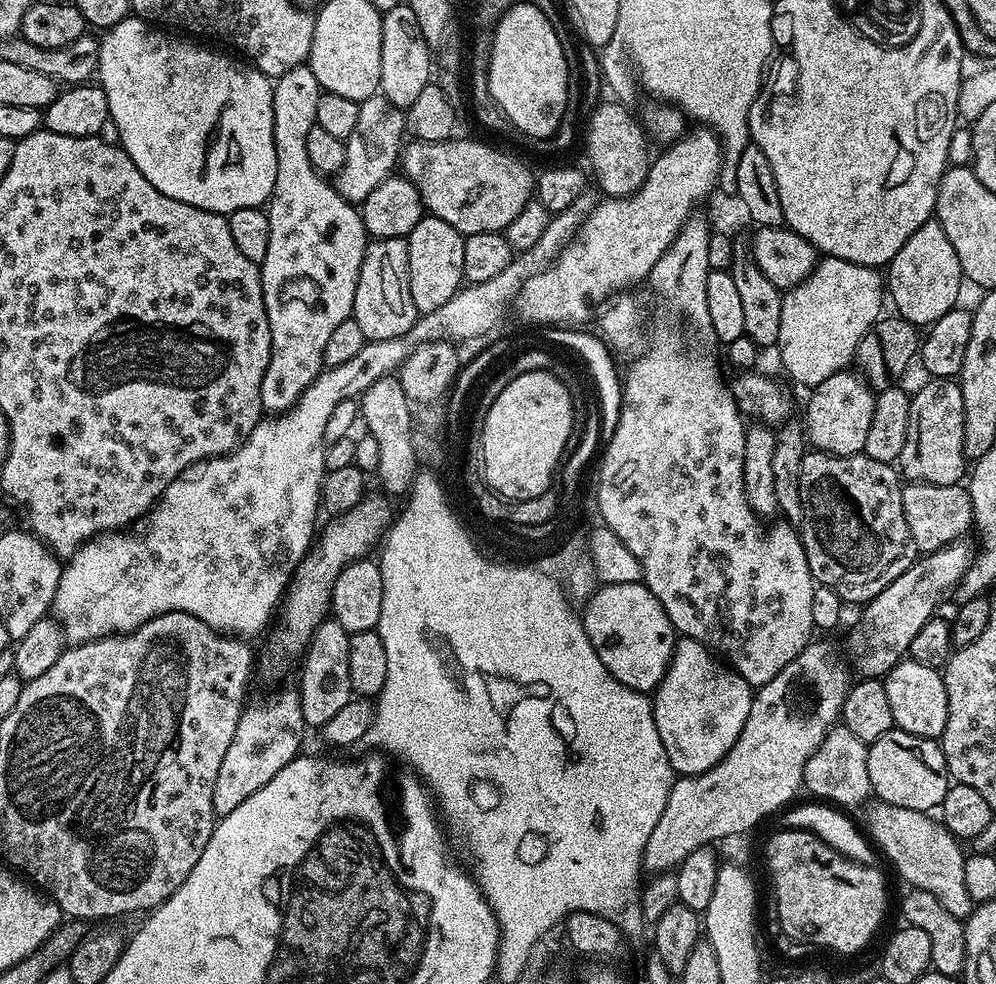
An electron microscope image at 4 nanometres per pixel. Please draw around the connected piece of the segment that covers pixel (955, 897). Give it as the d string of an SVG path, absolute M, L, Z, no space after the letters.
M881 800L869 803L867 808L867 835L877 849L880 847L884 851L885 858L896 867L897 874L908 886L934 894L934 898L938 898L954 918L967 920L974 905L966 886L966 852L960 849L961 841L927 812L906 810L906 806L890 806Z

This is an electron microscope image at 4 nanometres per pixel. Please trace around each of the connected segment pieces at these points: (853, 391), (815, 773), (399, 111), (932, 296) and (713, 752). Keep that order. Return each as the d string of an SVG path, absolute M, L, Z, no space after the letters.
M845 370L830 374L826 382L811 389L809 396L812 397L802 417L807 443L815 451L829 452L832 456L861 455L866 446L866 434L870 434L870 422L874 422L876 392L873 388L855 371Z
M842 722L837 723L806 762L803 787L809 788L816 795L813 797L831 802L844 810L851 810L855 804L863 805L872 796L870 770L866 766L867 757L868 745L862 742L862 738L850 734L850 730Z
M383 94L361 100L358 122L354 125L354 134L350 134L350 138L346 141L348 157L342 170L335 173L334 176L338 194L342 194L342 198L346 198L350 204L363 205L370 190L377 188L380 183L397 171L405 140L405 109L394 106L394 102L387 100Z
M935 218L918 226L918 230L906 238L906 246L902 246L902 250L898 250L898 254L894 254L892 261L886 265L886 292L890 304L905 320L917 326L931 326L935 320L942 318L942 314L957 307L960 284L964 283L958 254L954 254L954 246L950 246L946 230L942 230Z
M689 636L677 639L670 666L651 697L658 738L662 738L662 746L666 746L666 758L670 758L670 766L677 777L697 776L722 762L734 742L738 742L738 734L742 734L746 718L750 718L753 695L754 688L746 678L718 658L711 648Z

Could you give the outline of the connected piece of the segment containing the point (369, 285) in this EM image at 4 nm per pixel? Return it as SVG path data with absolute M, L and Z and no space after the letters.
M403 236L373 239L364 251L358 274L358 286L354 290L351 319L358 322L365 341L389 340L404 336L418 319L414 298L410 298L408 277L408 241Z

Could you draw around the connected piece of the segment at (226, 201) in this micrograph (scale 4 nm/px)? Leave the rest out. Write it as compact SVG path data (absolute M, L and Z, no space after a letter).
M129 14L122 22L118 22L118 26L107 29L99 37L99 41L98 83L106 94L109 117L114 125L118 126L120 147L134 162L134 166L138 166L138 170L142 170L142 174L146 178L146 182L150 182L150 186L162 190L162 194L166 194L166 198L178 198L178 202L186 202L186 206L198 206L198 210L210 210L221 214L267 205L268 201L272 199L274 178L278 174L276 147L274 146L273 81L270 77L231 55L223 56L222 53L215 52L212 48L203 48L200 45L203 43L192 38L185 38L180 34L173 34L163 27L153 26L149 21L141 20L135 14Z

